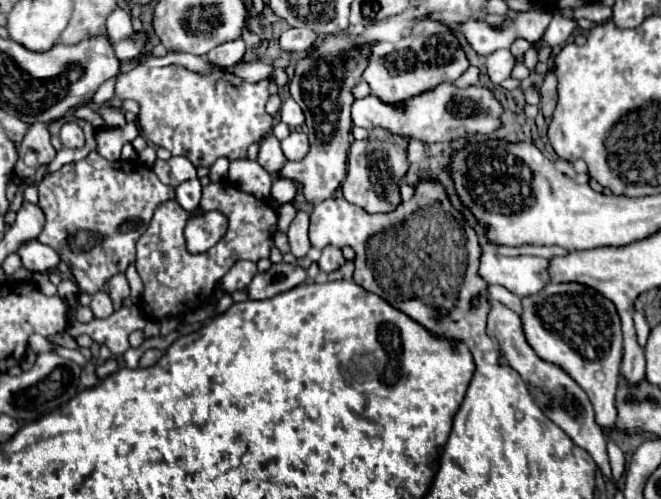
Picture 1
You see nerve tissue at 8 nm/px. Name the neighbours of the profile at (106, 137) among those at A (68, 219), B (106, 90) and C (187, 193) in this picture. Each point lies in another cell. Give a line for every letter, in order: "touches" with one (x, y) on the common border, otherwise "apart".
A: touches (104, 157)
B: apart
C: apart

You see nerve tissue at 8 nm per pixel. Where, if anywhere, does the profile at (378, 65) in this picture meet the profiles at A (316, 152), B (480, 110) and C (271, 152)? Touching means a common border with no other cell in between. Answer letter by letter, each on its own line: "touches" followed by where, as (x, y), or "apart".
A: touches (366, 65)
B: touches (410, 97)
C: apart

